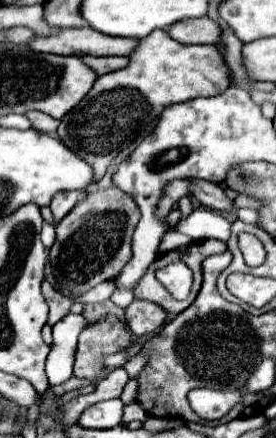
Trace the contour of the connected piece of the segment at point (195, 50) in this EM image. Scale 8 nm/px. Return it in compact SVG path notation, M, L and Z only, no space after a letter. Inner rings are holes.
M152 31L152 35L136 43L136 51L132 51L128 59L128 67L98 77L88 95L62 117L58 127L60 141L92 163L92 169L100 169L100 179L120 149L128 147L144 125L150 125L160 117L160 109L192 97L218 95L228 87L228 67L214 44L184 45L170 39L166 31ZM196 81L198 89L194 87Z

